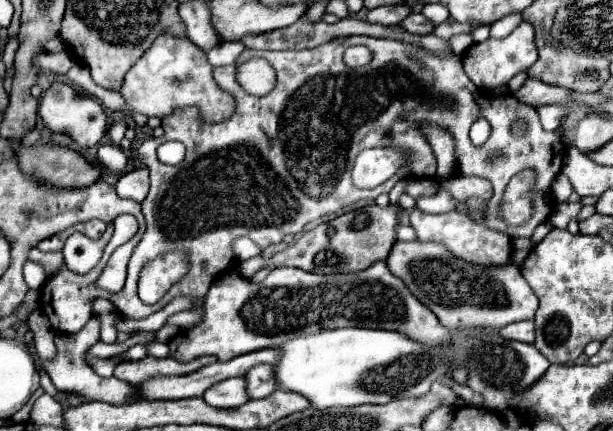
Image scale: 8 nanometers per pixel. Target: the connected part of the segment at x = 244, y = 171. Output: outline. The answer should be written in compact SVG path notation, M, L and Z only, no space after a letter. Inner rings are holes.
M364 35L336 37L308 51L244 49L238 59L244 61L252 57L268 59L278 73L278 83L268 95L248 95L234 79L236 65L216 67L214 81L236 99L234 115L220 123L206 123L200 119L198 107L176 109L162 119L164 135L140 145L138 155L150 169L152 183L148 197L142 201L142 209L146 209L146 231L128 263L126 285L120 293L108 293L96 287L100 263L86 275L78 275L62 265L42 287L42 307L52 309L44 313L54 331L80 331L92 317L92 301L96 297L110 299L116 311L126 319L146 319L170 303L174 295L192 295L202 305L212 281L234 267L234 239L250 237L258 247L266 249L268 245L280 243L288 233L300 233L306 223L322 215L336 213L360 199L374 201L380 193L390 193L402 175L390 177L376 189L358 189L350 179L358 153L368 147L408 151L412 155L412 175L418 179L436 179L436 157L422 133L424 123L438 123L454 137L458 175L476 175L492 181L492 203L478 215L472 215L476 223L510 237L532 237L534 229L548 219L552 211L550 183L564 165L560 135L556 131L544 131L538 111L516 101L514 95L506 93L496 97L480 91L464 73L460 57L442 59L418 45ZM360 43L372 49L374 59L366 67L350 69L342 61L342 55L350 45ZM480 103L482 117L492 123L492 135L486 145L474 147L468 139L468 131L470 125L480 119ZM516 121L524 121L526 125L522 135L512 133ZM166 141L184 143L186 157L180 165L170 167L158 161L156 149ZM522 169L536 169L534 215L526 225L510 227L500 221L498 207L508 181ZM176 249L190 253L190 273L156 305L142 303L136 297L136 277L144 261Z

